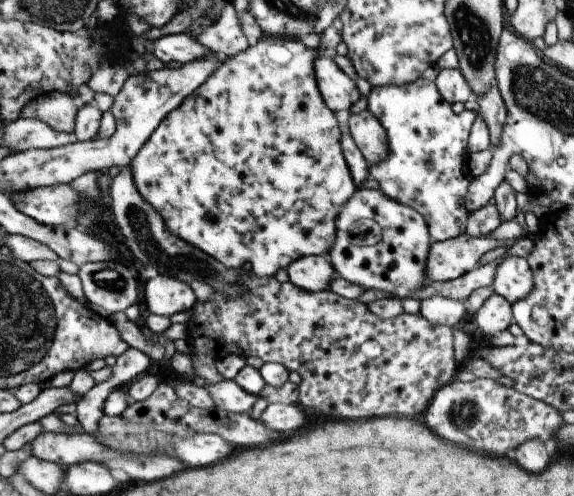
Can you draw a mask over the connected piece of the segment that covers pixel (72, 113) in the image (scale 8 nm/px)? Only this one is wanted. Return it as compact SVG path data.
M50 91L29 101L21 111L21 118L39 119L57 133L74 133L75 118L80 108L78 93Z

